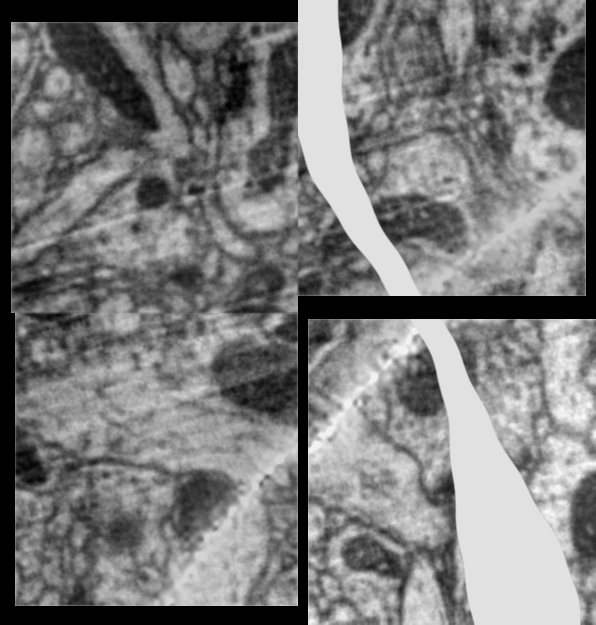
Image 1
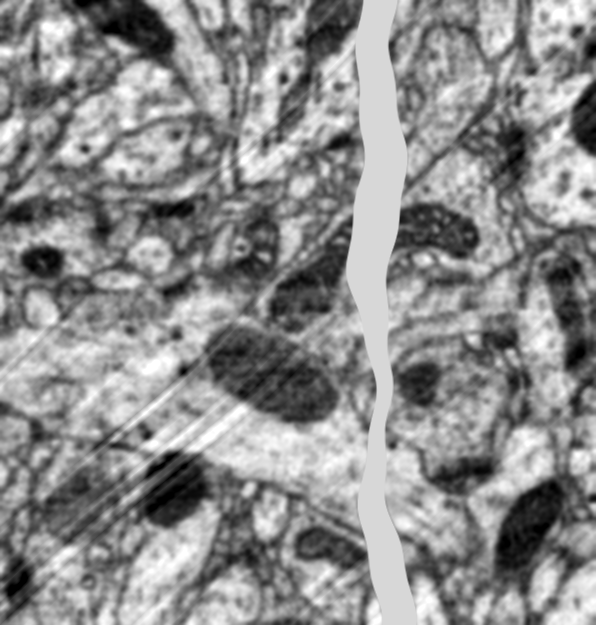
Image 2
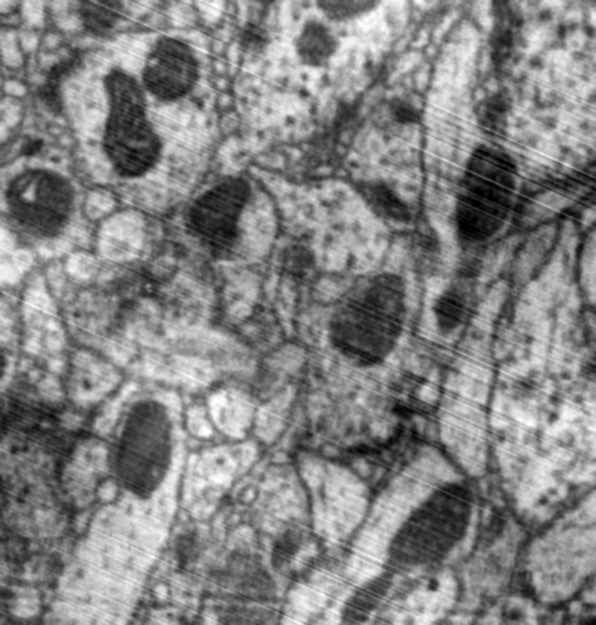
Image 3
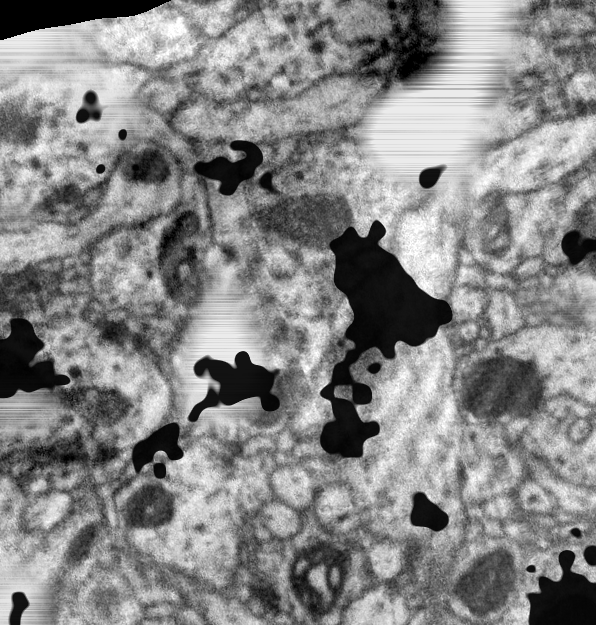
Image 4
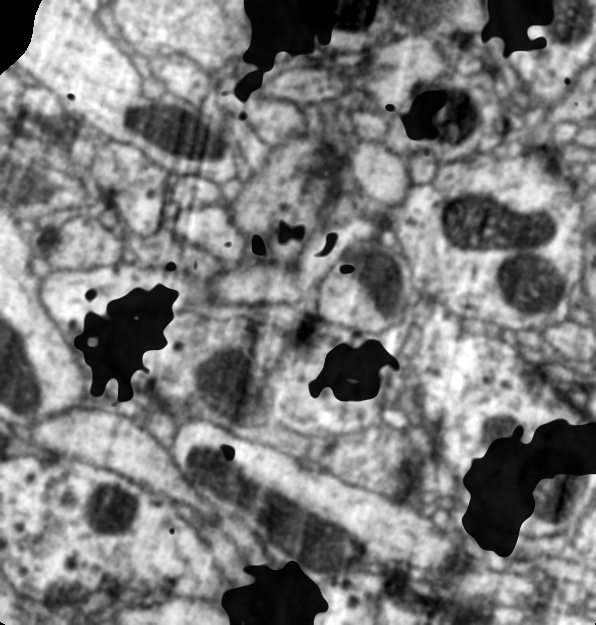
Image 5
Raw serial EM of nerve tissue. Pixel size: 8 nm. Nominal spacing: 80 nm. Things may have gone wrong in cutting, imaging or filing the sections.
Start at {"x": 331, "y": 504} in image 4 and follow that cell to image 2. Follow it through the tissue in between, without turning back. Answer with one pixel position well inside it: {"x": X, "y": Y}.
{"x": 125, "y": 279}

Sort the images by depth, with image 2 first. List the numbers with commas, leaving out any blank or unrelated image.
2, 1, 4, 3, 5

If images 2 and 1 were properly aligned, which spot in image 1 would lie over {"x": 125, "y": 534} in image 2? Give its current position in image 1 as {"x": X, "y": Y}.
{"x": 169, "y": 554}

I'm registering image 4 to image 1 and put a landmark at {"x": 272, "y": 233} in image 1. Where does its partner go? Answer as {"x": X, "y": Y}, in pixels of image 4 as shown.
{"x": 168, "y": 391}

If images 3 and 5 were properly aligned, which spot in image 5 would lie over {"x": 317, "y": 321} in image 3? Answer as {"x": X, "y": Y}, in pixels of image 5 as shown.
{"x": 248, "y": 339}

